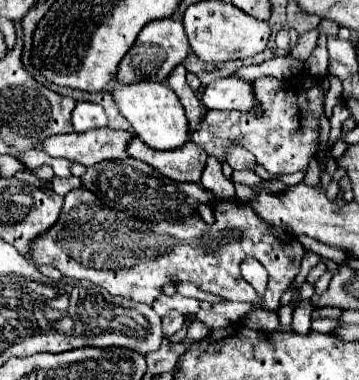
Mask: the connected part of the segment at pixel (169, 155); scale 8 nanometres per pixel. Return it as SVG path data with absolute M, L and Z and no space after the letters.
M133 135L133 139L127 143L127 155L151 165L165 177L183 183L197 183L207 161L207 153L195 143L187 143L183 149L177 151L159 153L157 149L147 149L147 145L143 145L137 135Z

